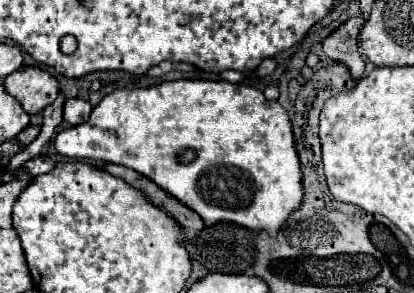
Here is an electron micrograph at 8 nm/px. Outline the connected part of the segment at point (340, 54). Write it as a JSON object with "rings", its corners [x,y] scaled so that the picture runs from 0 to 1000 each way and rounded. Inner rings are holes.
{"rings":[[[850,58],[826,92],[816,92],[807,113],[797,113],[783,133],[783,181],[797,201],[812,201],[816,215],[841,229],[841,249],[855,276],[874,270],[879,249],[879,201],[865,181],[865,113],[879,78],[879,58]]]}

